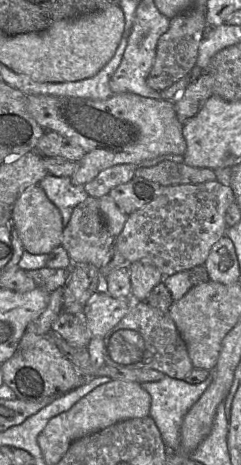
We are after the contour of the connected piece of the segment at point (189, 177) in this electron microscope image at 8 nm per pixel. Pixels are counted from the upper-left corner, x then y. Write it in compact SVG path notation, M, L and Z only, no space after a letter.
M163 161L150 168L137 166L135 177L152 181L161 187L217 180L214 170L210 168L196 168L172 161Z

